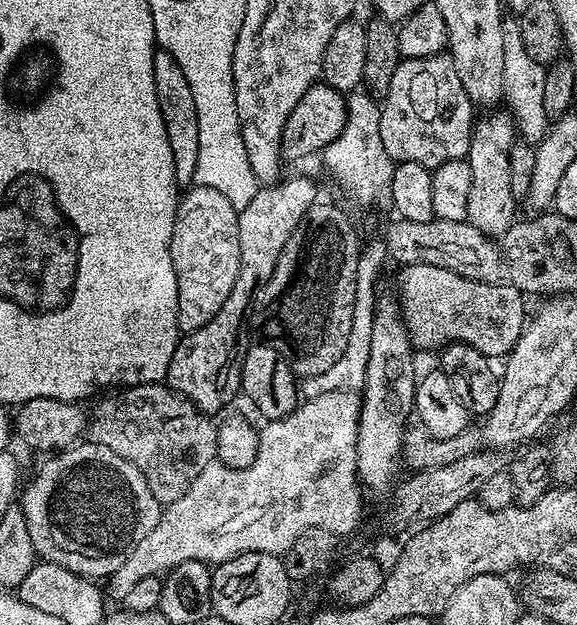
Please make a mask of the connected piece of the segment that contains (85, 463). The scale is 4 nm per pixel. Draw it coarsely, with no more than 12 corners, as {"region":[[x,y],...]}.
{"region":[[79,442],[20,492],[35,553],[113,576],[164,505]]}

